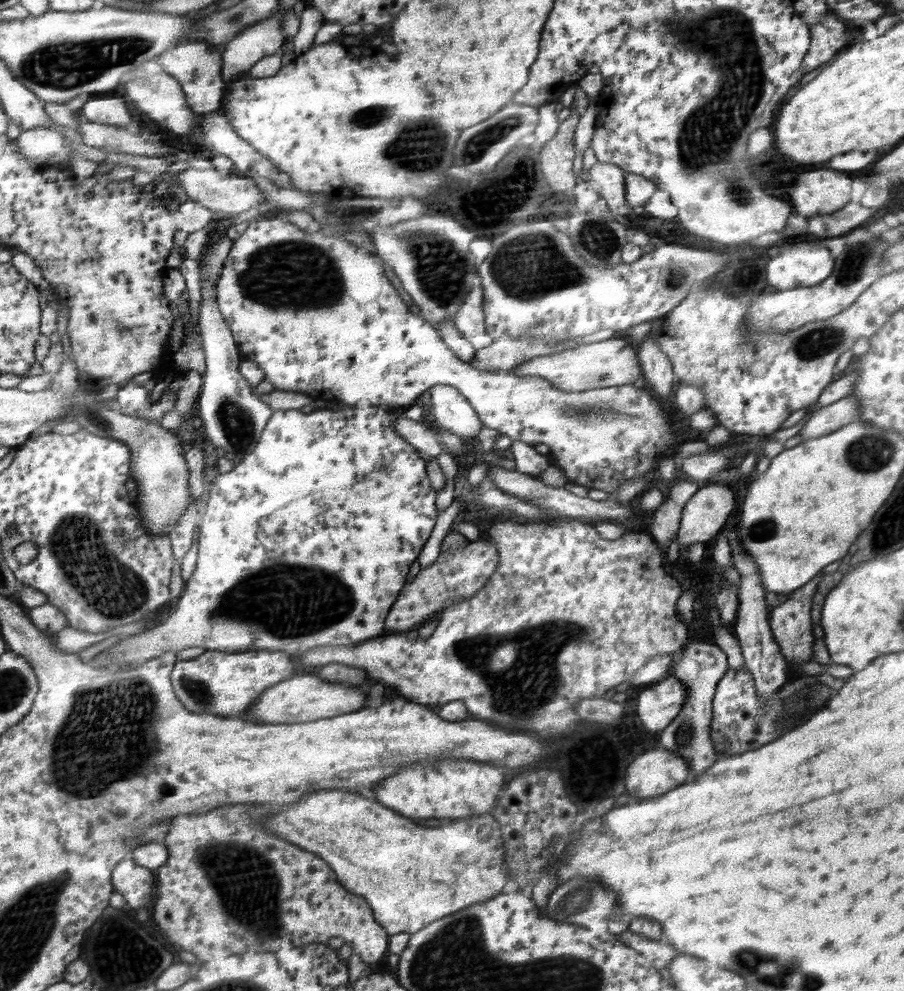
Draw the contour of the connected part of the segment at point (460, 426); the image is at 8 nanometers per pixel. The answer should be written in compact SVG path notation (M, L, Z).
M437 384L429 388L432 405L431 420L435 426L449 430L466 440L476 437L484 427L476 411L457 388L447 384Z

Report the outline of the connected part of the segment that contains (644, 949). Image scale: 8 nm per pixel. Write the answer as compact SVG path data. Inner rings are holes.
M626 930L618 935L618 940L636 950L638 954L646 956L648 962L658 968L658 970L666 971L669 964L674 960L674 957L679 954L676 952L670 944L666 942L654 942L654 940L648 940L645 936L633 933L630 930Z

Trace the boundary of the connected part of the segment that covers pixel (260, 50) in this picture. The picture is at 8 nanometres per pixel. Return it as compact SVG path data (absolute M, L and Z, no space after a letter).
M278 13L273 18L242 31L223 53L225 61L224 77L227 84L232 84L242 75L252 70L260 59L272 56L284 44L285 33L282 30L283 18Z

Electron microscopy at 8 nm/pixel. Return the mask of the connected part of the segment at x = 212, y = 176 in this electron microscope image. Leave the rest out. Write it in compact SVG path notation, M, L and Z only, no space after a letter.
M215 166L205 170L189 167L179 175L173 177L171 183L175 182L188 191L190 199L197 200L212 210L224 210L224 212L232 212L232 214L248 212L252 208L258 208L265 199L268 200L268 196L260 191L260 188L256 186L252 178L224 176Z

